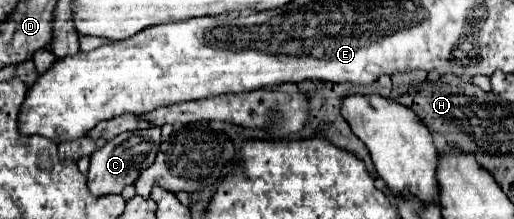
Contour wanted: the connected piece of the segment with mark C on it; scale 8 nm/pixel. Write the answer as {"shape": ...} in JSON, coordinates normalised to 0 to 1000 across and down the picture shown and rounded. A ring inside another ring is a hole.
{"shape":[[[311,580],[265,589],[249,607],[233,607],[226,635],[210,644],[202,671],[187,680],[175,708],[175,781],[171,781],[171,863],[183,890],[233,881],[245,845],[261,836],[276,772],[292,763],[311,680]]]}

